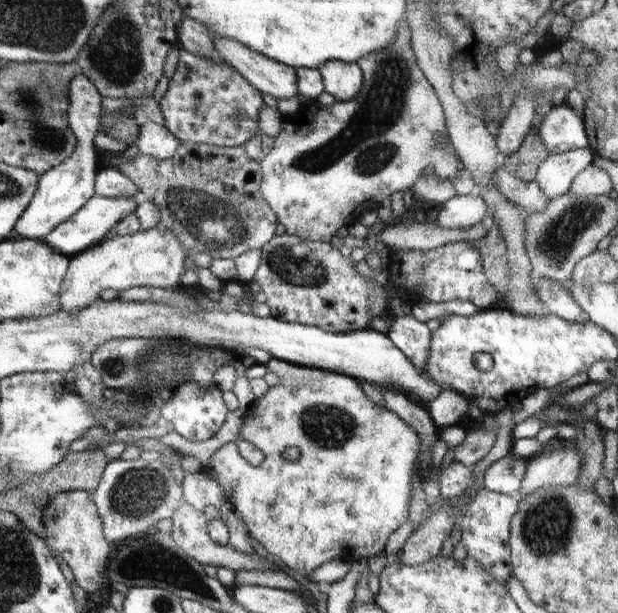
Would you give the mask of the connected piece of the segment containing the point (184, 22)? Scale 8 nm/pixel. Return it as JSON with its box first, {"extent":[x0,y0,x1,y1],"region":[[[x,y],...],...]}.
{"extent":[178,16,216,58],"region":[[[184,16],[178,26],[179,43],[185,50],[201,58],[211,58],[216,52],[211,31],[196,19]]]}

